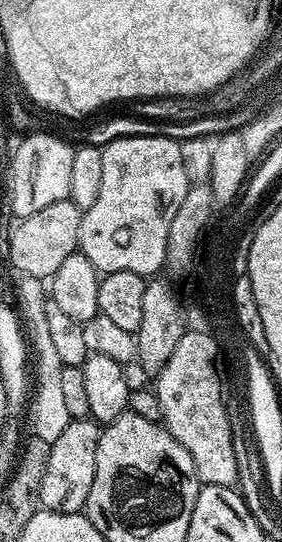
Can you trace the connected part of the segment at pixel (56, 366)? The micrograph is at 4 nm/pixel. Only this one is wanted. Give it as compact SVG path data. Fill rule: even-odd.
M20 276L17 281L17 305L21 310L22 320L25 322L25 333L29 338L30 348L33 350L33 396L29 401L31 407L31 425L34 436L45 439L49 443L65 431L65 427L72 421L69 407L65 407L65 398L61 391L61 371L65 366L53 348L49 336L49 323L47 322L47 306L45 300L45 285L40 278ZM44 297L44 301L43 301ZM35 395L35 398L34 398Z

